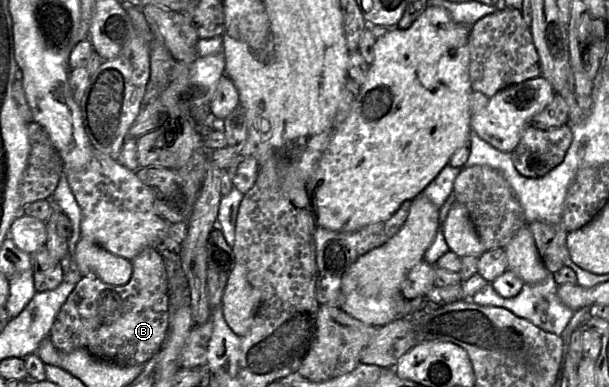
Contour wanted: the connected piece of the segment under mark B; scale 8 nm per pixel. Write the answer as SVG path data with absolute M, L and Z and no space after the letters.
M148 247L142 250L132 260L132 275L125 285L111 285L103 282L96 276L83 276L79 283L58 311L50 331L50 339L53 345L62 352L71 352L76 349L83 349L92 354L94 357L120 366L133 366L136 364L144 364L153 356L157 355L166 340L168 332L168 279L165 270L165 263L161 252L154 247Z

